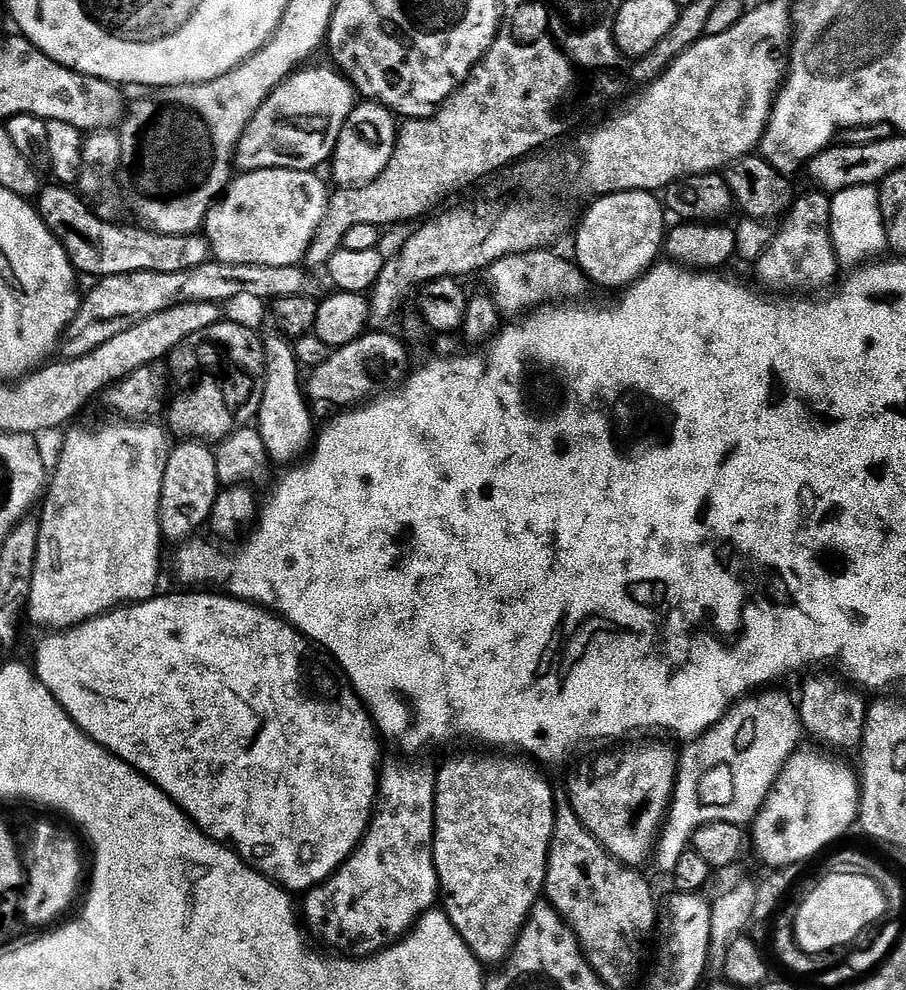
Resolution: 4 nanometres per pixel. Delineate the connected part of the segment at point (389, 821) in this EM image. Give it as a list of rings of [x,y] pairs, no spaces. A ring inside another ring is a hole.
[[[410,754],[399,755],[396,774],[390,768],[390,776],[380,776],[375,816],[363,840],[327,879],[303,897],[302,920],[306,928],[308,923],[307,931],[312,931],[326,947],[333,948],[336,951],[333,953],[371,954],[385,942],[403,937],[435,905],[432,903],[437,903],[438,885],[432,857],[436,774],[437,769],[428,761],[415,760]],[[386,780],[390,780],[392,796],[388,796]]]

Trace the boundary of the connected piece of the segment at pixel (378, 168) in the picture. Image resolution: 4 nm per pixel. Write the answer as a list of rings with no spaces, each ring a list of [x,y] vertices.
[[[379,102],[357,103],[341,126],[336,147],[332,149],[330,169],[332,180],[336,183],[334,185],[340,188],[361,188],[364,184],[374,182],[396,149],[397,131],[397,117],[389,108]]]

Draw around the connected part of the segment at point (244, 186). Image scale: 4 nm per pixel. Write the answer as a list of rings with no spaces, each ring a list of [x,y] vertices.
[[[263,168],[257,172],[240,172],[237,175],[237,180],[227,185],[223,189],[222,195],[213,204],[208,211],[208,217],[204,219],[203,235],[208,235],[208,240],[212,243],[211,255],[219,260],[222,264],[249,264],[250,266],[274,266],[275,268],[291,268],[299,265],[303,261],[308,252],[308,248],[312,244],[312,239],[316,236],[318,221],[322,210],[326,205],[326,200],[329,198],[329,189],[324,189],[322,181],[316,177],[315,171],[299,172],[293,168]]]

